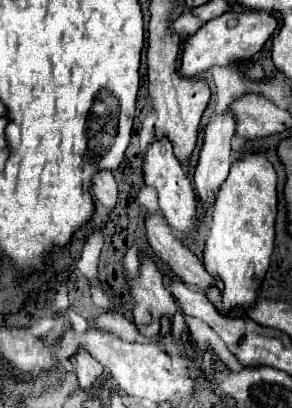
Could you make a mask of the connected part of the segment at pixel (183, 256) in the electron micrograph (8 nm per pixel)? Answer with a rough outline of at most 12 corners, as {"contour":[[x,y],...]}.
{"contour":[[147,212],[153,256],[201,292],[223,290],[159,212]]}

